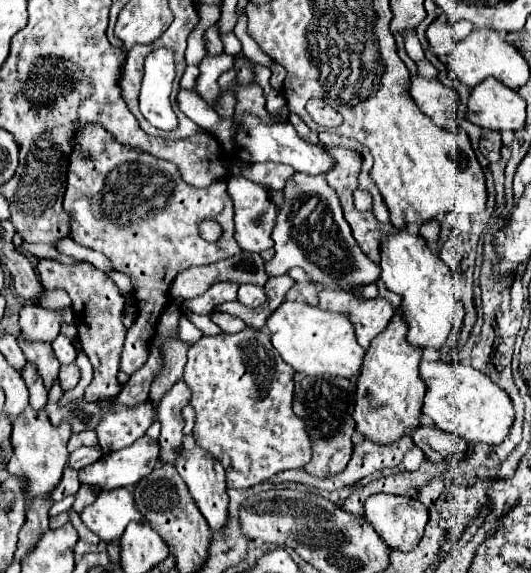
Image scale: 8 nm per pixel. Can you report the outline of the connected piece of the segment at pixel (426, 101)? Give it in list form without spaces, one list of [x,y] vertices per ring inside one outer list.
[[[415,75],[415,77],[411,77],[409,93],[411,93],[413,101],[417,103],[417,107],[429,117],[449,113],[451,109],[455,111],[455,107],[457,107],[455,91],[441,85],[437,79],[425,79],[421,75]]]

